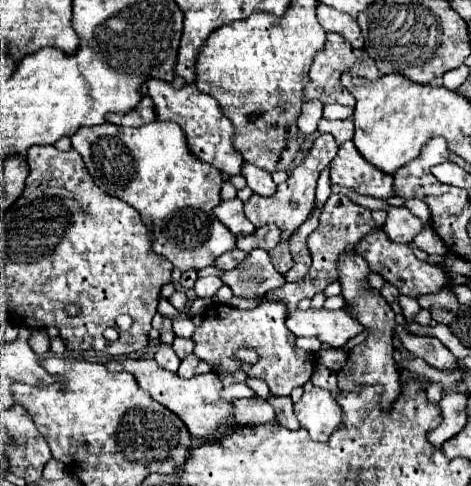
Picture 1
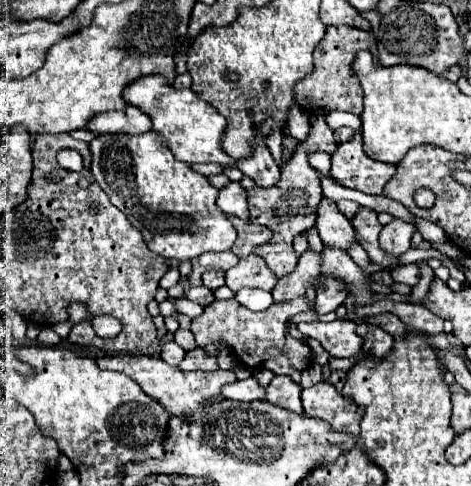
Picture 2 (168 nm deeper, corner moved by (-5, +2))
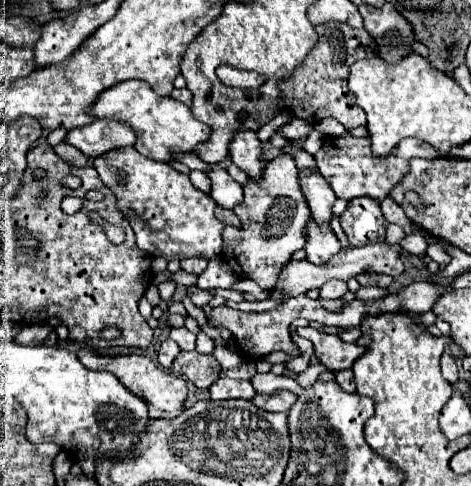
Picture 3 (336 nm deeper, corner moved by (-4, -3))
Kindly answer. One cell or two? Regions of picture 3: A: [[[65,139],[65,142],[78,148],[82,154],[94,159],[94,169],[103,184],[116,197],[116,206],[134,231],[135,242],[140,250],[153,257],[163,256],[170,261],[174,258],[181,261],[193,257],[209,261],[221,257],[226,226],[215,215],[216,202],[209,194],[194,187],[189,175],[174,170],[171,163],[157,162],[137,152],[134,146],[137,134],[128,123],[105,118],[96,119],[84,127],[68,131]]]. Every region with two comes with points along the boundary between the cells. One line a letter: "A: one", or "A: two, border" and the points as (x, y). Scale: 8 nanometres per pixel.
A: two, border (133, 146), (116, 147), (98, 155), (94, 159)

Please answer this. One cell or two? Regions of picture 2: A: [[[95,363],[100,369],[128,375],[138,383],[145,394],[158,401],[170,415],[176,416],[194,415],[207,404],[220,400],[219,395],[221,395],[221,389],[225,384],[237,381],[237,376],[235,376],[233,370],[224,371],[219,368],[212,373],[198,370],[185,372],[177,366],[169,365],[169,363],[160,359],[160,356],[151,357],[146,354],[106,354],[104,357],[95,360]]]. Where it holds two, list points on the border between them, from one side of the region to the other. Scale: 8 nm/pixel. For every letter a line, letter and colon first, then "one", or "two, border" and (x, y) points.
A: one

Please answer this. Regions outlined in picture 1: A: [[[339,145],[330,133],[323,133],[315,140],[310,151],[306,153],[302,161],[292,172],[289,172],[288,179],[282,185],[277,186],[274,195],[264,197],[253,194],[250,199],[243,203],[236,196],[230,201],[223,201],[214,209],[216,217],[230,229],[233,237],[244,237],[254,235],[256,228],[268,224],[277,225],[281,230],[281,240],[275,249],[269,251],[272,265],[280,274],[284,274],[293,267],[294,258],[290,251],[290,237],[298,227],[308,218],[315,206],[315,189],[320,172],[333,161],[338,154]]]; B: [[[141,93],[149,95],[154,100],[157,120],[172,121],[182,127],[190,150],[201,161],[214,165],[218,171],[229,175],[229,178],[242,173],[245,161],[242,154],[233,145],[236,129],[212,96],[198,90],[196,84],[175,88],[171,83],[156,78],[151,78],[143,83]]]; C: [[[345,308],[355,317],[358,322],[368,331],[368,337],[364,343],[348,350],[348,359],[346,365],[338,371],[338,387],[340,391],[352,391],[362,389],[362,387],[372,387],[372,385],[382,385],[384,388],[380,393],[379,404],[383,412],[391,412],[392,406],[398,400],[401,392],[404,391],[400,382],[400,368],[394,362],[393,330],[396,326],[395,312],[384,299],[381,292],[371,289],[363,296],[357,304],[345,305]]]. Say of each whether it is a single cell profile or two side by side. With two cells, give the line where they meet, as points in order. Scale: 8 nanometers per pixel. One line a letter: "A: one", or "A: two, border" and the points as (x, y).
A: two, border (243, 203), (245, 216), (257, 226)
B: one
C: one

